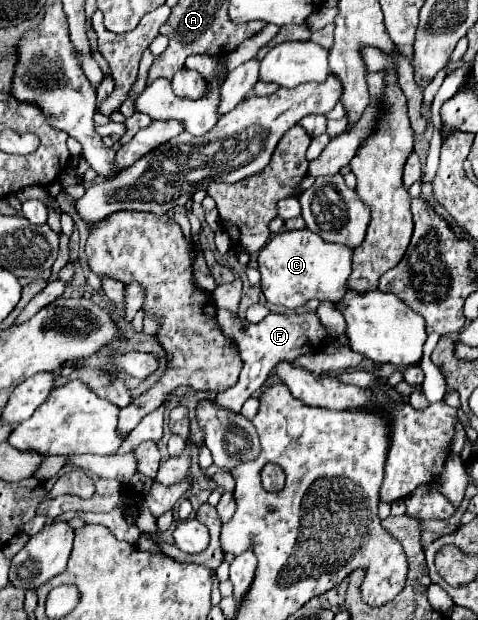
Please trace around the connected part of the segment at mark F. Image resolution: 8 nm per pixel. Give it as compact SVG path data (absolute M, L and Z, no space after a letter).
M219 308L215 318L217 318L217 326L221 328L223 336L229 338L237 346L239 356L245 364L243 370L241 370L239 382L233 388L225 390L223 394L215 396L215 404L219 408L227 410L227 412L233 412L233 414L241 412L241 406L245 404L245 400L251 398L265 384L267 376L273 372L273 368L279 362L293 362L297 356L305 354L307 348L309 350L319 348L321 340L327 338L327 332L325 332L325 328L319 322L315 312L303 312L303 314L275 314L275 312L269 312L263 322L249 324L241 316Z

